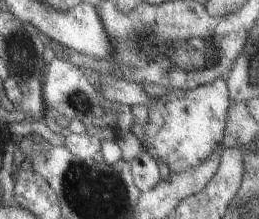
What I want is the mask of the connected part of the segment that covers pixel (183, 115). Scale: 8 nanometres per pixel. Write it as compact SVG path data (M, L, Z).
M223 78L186 90L171 88L148 107L148 123L143 126L142 149L161 160L173 172L182 172L203 163L223 141L227 127L228 83Z

